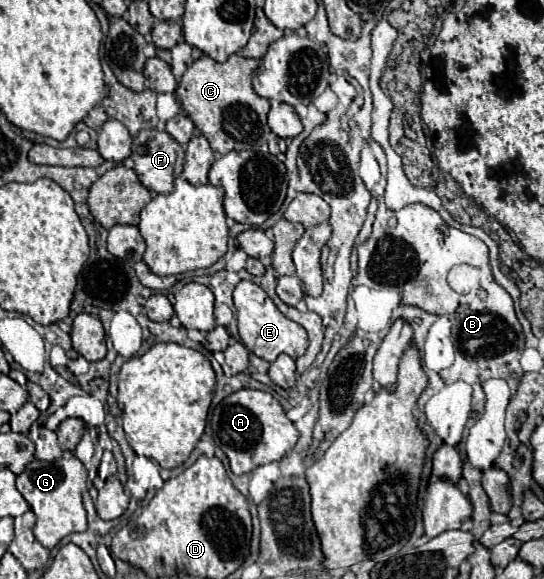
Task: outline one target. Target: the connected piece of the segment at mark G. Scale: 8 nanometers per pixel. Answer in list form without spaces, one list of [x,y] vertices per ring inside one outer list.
[[[66,456],[54,462],[34,460],[28,468],[16,478],[16,488],[30,504],[36,514],[34,536],[36,540],[46,546],[54,548],[64,536],[72,532],[86,530],[86,510],[83,504],[82,492],[87,490],[87,470],[76,456]]]

